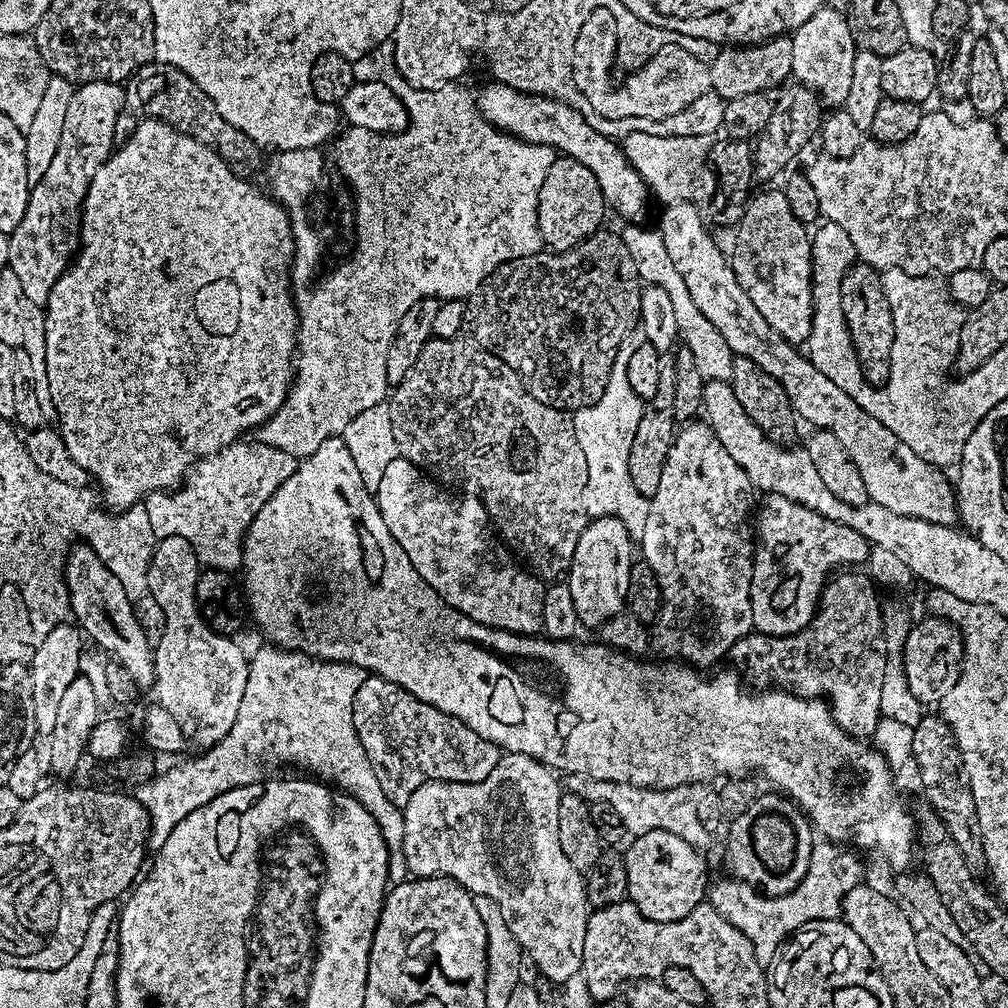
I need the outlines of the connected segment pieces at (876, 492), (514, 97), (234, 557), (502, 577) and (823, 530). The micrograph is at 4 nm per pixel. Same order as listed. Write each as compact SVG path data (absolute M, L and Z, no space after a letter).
M876 444L876 452L852 452L848 457L859 483L868 491L868 499L878 502L902 516L912 516L915 520L929 524L944 524L954 516L954 498L950 493L950 484L944 481L945 473L929 470L915 456L905 455L905 460L898 464L897 453L884 456L881 444Z
M494 84L490 94L482 104L484 117L491 127L515 136L527 144L546 144L555 146L565 157L577 161L592 176L598 185L599 193L628 222L638 222L641 218L646 200L650 198L647 185L631 165L621 147L604 133L587 129L586 134L578 138L574 133L564 130L554 118L555 103L547 97L525 93L511 85Z
M237 442L216 452L213 456L202 457L188 469L182 486L175 490L151 492L142 501L144 516L148 519L148 528L156 538L175 536L177 540L183 540L196 553L197 561L212 570L241 567L242 541L248 529L252 527L252 519L255 518L260 507L275 494L278 486L282 486L282 482L286 482L286 478L294 474L298 463L290 454L282 454L280 450L270 446L259 442L244 443Z
M393 458L375 482L374 504L376 500L385 530L404 551L407 567L447 607L449 604L454 611L488 628L516 632L512 634L535 633L532 631L542 622L541 601L524 600L523 571L507 572L492 564L484 545L484 524L486 528L489 519L480 500L469 499L467 508L448 496L432 496L438 491L437 485L403 458Z
M769 497L764 504L764 509L760 512L760 517L756 520L756 557L752 560L752 580L747 581L748 585L748 602L752 607L752 626L757 633L768 637L795 637L797 634L803 633L805 629L812 623L812 617L818 612L818 597L829 579L830 573L833 570L840 570L843 564L860 564L863 565L868 559L870 545L867 540L864 540L860 534L853 531L852 528L847 528L841 524L835 524L829 520L822 519L819 515L813 512L807 512L804 508L796 505L792 501L783 500L780 497Z

